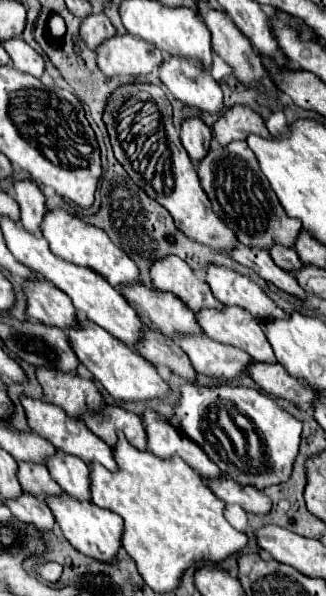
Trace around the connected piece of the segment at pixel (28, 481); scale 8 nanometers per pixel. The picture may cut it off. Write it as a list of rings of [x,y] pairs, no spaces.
[[[18,463],[18,481],[22,485],[22,491],[34,497],[58,497],[64,493],[44,465]]]

